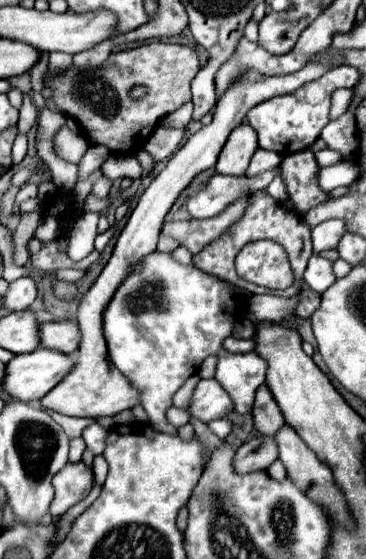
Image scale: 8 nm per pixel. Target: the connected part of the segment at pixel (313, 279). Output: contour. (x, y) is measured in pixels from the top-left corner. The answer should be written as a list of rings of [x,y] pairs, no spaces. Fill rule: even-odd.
[[[314,255],[306,267],[306,273],[304,273],[304,281],[309,285],[311,289],[316,293],[322,294],[328,287],[330,287],[336,278],[333,274],[332,263]]]

